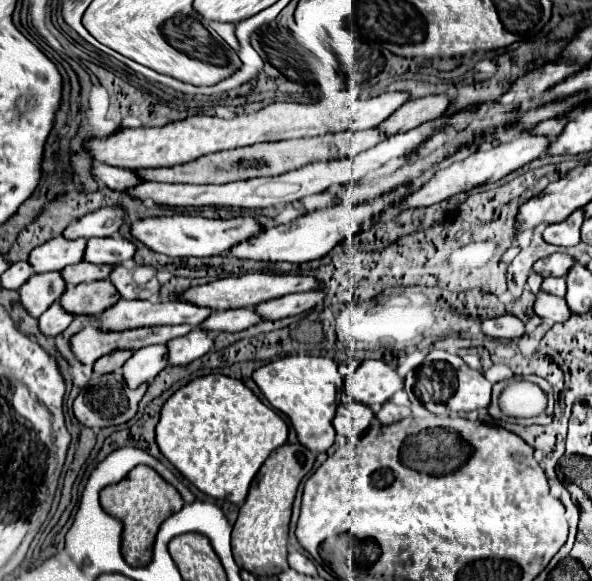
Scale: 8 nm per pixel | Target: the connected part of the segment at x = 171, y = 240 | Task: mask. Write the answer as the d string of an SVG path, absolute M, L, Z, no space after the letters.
M155 216L143 218L131 224L131 236L145 244L149 250L165 256L217 256L233 248L235 244L249 240L251 236L259 234L261 226L255 218L231 218L231 220L209 220L203 216Z

